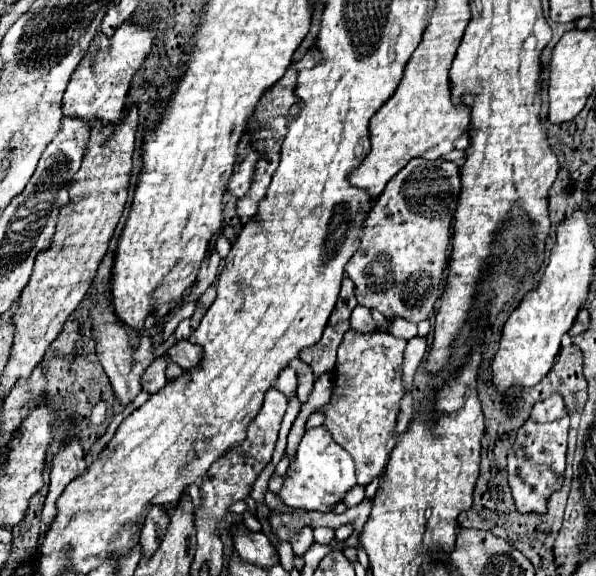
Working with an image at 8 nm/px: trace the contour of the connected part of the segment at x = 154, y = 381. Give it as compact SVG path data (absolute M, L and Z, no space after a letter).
M156 358L150 368L146 370L146 374L142 376L142 390L146 390L148 394L158 392L160 388L164 388L166 384L166 358Z

